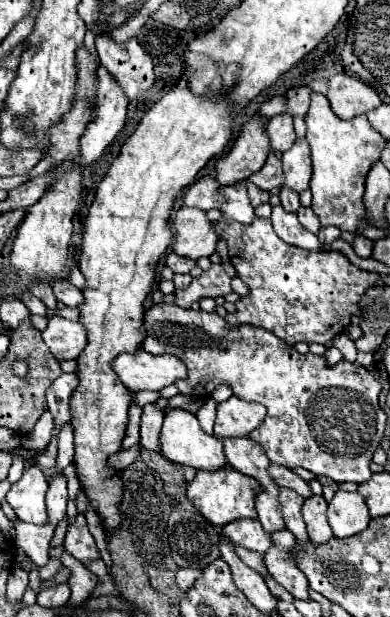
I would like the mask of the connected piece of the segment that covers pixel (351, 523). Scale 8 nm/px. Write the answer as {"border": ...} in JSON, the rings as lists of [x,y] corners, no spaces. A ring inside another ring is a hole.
{"border":[[[336,491],[334,499],[328,503],[328,521],[338,539],[364,531],[370,523],[364,497],[360,497],[360,493]]]}

